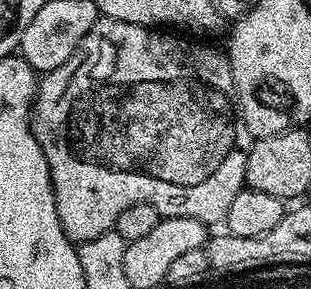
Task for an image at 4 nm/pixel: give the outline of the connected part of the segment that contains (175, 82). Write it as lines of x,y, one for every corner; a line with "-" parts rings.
98,16
95,27
91,27
87,35
83,35
71,59
67,59
67,63
55,67
55,71
40,78
37,95
33,99
33,108
29,114
29,130
35,135
47,161
55,195
55,211
70,241
74,243
90,241
110,232
116,226
120,213
127,211
127,207
135,207
135,203
151,203
151,207
159,211
161,218
199,219
199,223
213,227
216,221
217,224
224,222
235,195
239,195
239,191
246,188
245,172
251,134
239,116
239,106
235,100
233,87
233,72
229,66
228,56
222,50
220,53
209,45
200,45
197,41
184,41
181,37
184,36
174,35
169,31
158,31
147,25
123,23
123,19

